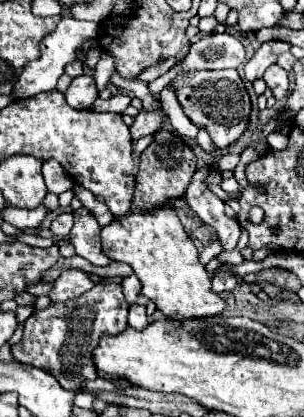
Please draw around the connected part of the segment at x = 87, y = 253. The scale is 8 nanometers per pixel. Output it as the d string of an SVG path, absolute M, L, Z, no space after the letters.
M87 208L75 210L73 216L75 216L75 226L73 226L69 238L75 248L75 254L89 260L93 266L107 266L111 260L105 256L103 246L101 246L99 222L91 216L91 212Z

